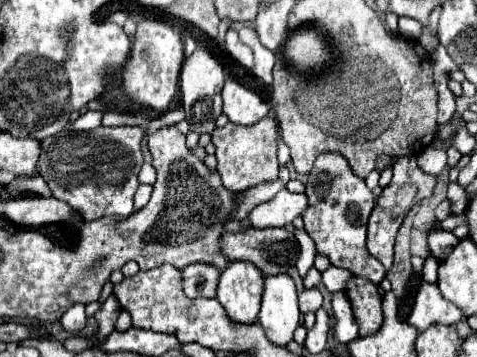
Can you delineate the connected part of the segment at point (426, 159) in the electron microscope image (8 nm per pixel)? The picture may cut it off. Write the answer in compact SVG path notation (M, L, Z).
M447 139L445 149L441 149L441 151L435 151L433 147L427 147L427 149L419 155L419 159L417 159L419 167L421 167L425 173L429 173L429 175L439 175L439 171L443 171L445 165L447 165L447 155L445 155L445 151L447 151L449 143L451 143L451 139Z

